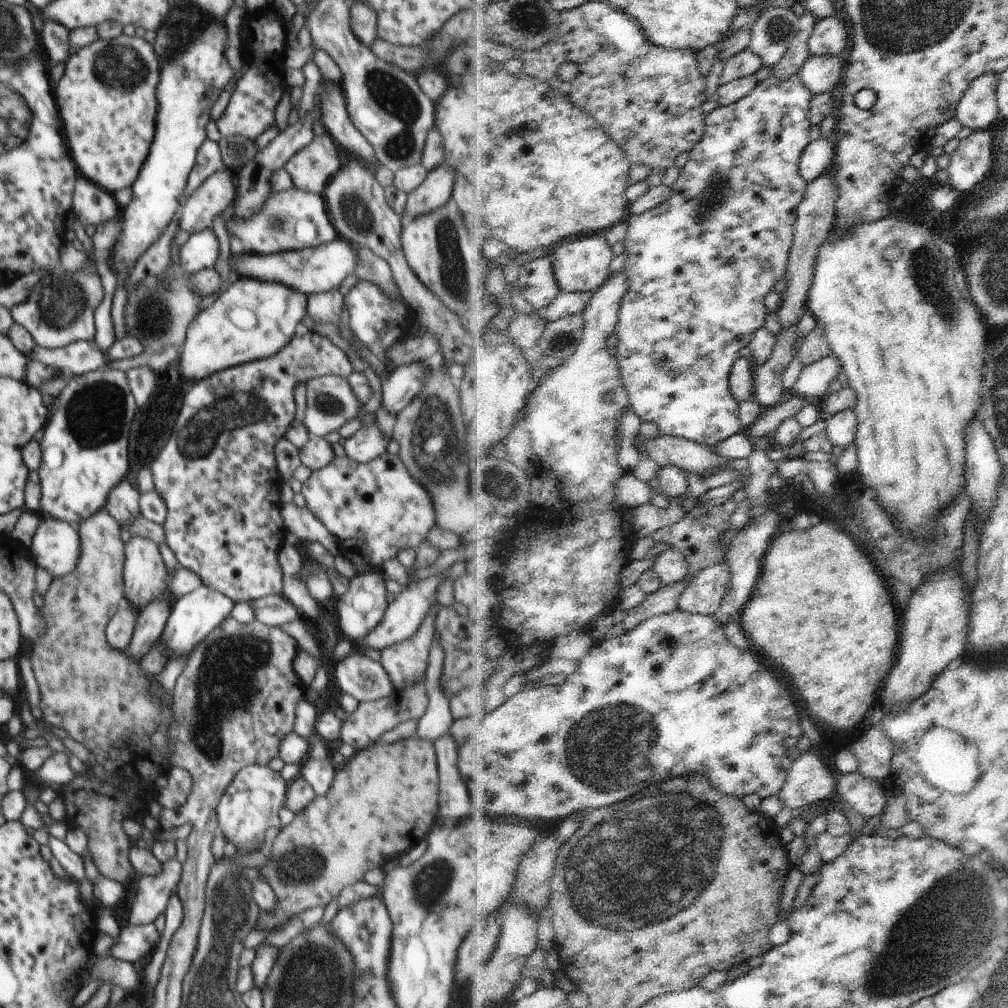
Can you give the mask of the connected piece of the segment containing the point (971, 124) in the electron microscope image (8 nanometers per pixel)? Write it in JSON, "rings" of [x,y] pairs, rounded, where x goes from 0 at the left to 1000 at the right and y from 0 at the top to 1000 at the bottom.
{"rings":[[[975,73],[963,83],[947,113],[954,125],[960,125],[965,130],[977,130],[992,118],[988,99],[991,75]]]}

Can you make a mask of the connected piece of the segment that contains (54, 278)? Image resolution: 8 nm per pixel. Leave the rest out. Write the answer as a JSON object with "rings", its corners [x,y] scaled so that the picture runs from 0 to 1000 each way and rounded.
{"rings":[[[78,217],[69,218],[68,222],[87,252],[89,260],[85,262],[85,266],[77,270],[67,270],[60,263],[52,272],[45,271],[32,285],[30,292],[20,302],[10,307],[13,319],[26,325],[35,340],[42,345],[63,345],[76,337],[91,338],[94,335],[92,312],[103,294],[99,273],[95,269],[94,244],[91,244],[92,240],[85,232],[84,224]]]}

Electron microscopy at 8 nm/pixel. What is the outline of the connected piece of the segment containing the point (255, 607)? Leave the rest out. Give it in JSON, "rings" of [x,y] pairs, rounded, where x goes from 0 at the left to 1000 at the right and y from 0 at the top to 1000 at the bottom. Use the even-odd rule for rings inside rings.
{"rings":[[[266,590],[248,597],[253,615],[269,622],[292,617],[297,613],[297,605],[290,597],[283,595],[280,590]]]}

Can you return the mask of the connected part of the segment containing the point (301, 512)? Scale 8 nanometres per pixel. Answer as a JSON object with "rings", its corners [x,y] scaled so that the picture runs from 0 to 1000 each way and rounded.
{"rings":[[[292,498],[281,499],[279,511],[286,528],[291,528],[299,538],[317,538],[329,552],[339,550],[334,534],[305,502],[297,503]]]}

